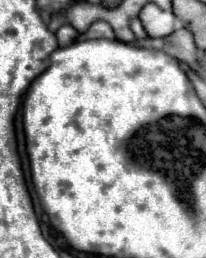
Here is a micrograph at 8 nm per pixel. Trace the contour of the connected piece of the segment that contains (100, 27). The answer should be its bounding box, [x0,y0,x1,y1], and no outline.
[76,20,116,40]

